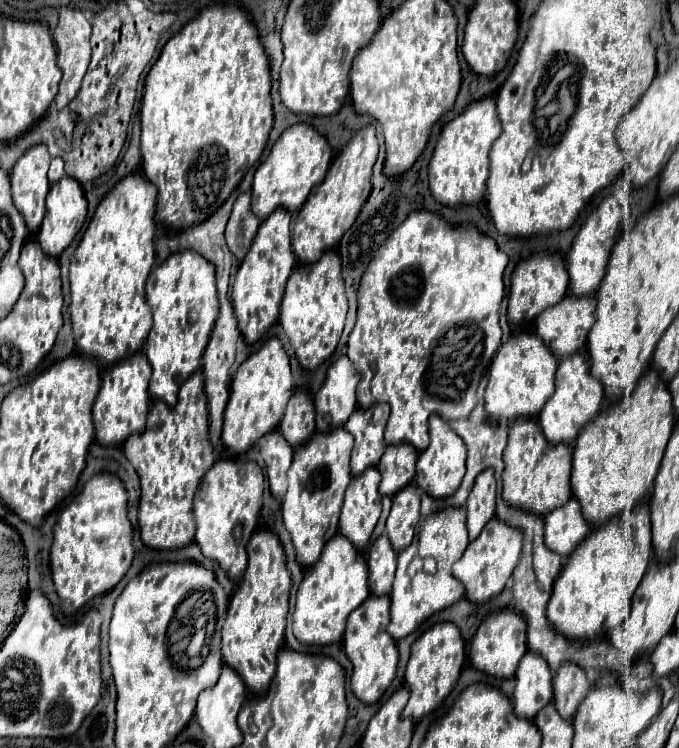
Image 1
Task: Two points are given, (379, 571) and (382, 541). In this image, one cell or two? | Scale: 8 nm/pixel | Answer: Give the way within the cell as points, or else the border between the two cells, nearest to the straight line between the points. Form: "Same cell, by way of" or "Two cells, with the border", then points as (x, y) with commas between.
Same cell, by way of (382, 564)

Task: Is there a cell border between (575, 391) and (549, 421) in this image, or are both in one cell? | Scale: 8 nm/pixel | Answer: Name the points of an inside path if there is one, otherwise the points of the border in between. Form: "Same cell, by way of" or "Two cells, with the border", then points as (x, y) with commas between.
Same cell, by way of (557, 400), (548, 416)

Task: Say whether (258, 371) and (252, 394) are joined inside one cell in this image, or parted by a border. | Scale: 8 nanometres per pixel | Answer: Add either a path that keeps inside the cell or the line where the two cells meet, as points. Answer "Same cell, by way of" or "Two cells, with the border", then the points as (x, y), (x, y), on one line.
Same cell, by way of (254, 383)

